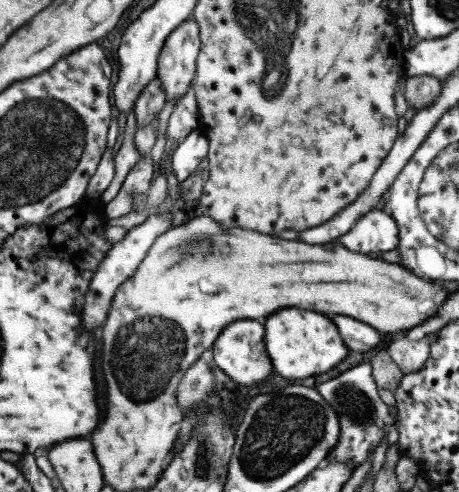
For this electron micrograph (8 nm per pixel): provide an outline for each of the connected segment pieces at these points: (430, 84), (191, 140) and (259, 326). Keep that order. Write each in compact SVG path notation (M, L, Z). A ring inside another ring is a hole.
M421 75L405 77L403 91L407 107L419 110L429 106L440 93L440 82L432 76Z
M200 129L193 130L178 140L178 146L171 154L170 166L176 180L180 183L193 174L208 153L208 140Z
M236 320L225 325L213 341L210 357L223 374L235 385L253 386L267 381L271 374L271 364L263 342L264 326L260 320Z

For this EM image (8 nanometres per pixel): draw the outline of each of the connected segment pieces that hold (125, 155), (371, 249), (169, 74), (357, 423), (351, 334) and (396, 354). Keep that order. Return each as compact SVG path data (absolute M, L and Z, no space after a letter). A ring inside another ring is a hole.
M132 107L126 115L124 132L122 134L123 141L113 160L113 177L107 188L99 195L99 200L105 204L115 198L115 195L121 188L121 183L125 175L139 162L139 159L141 159L141 153L136 149L133 142L135 130L136 118L134 115L134 107Z
M378 207L360 216L337 242L364 255L387 254L398 246L397 225L387 210Z
M189 18L165 38L156 60L156 76L161 79L166 101L183 96L191 85L199 47L197 24Z
M359 363L314 389L329 404L329 408L333 408L333 414L337 415L337 424L339 424L339 441L331 449L324 463L351 461L353 472L354 468L367 458L371 449L374 450L380 444L384 435L383 427L389 428L389 426L395 424L393 409L379 399L377 395L378 387L373 381L369 363Z
M335 316L335 326L348 349L358 353L379 349L379 334L367 324L357 322L353 318Z
M404 336L393 339L386 347L386 353L403 375L421 369L429 351L428 343L424 339L407 340Z

